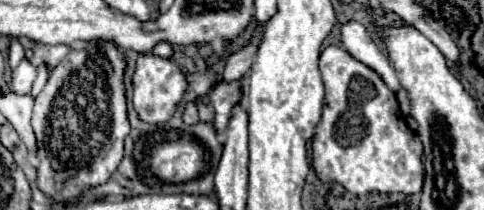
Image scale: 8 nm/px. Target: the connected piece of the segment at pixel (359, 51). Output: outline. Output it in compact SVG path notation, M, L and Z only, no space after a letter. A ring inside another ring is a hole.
M348 22L342 26L342 44L346 46L346 50L360 62L364 62L366 66L374 68L382 80L394 90L398 92L400 82L398 76L394 72L394 68L390 66L390 62L386 60L386 56L378 50L378 46L372 42L370 34L366 32L366 28L358 22Z

